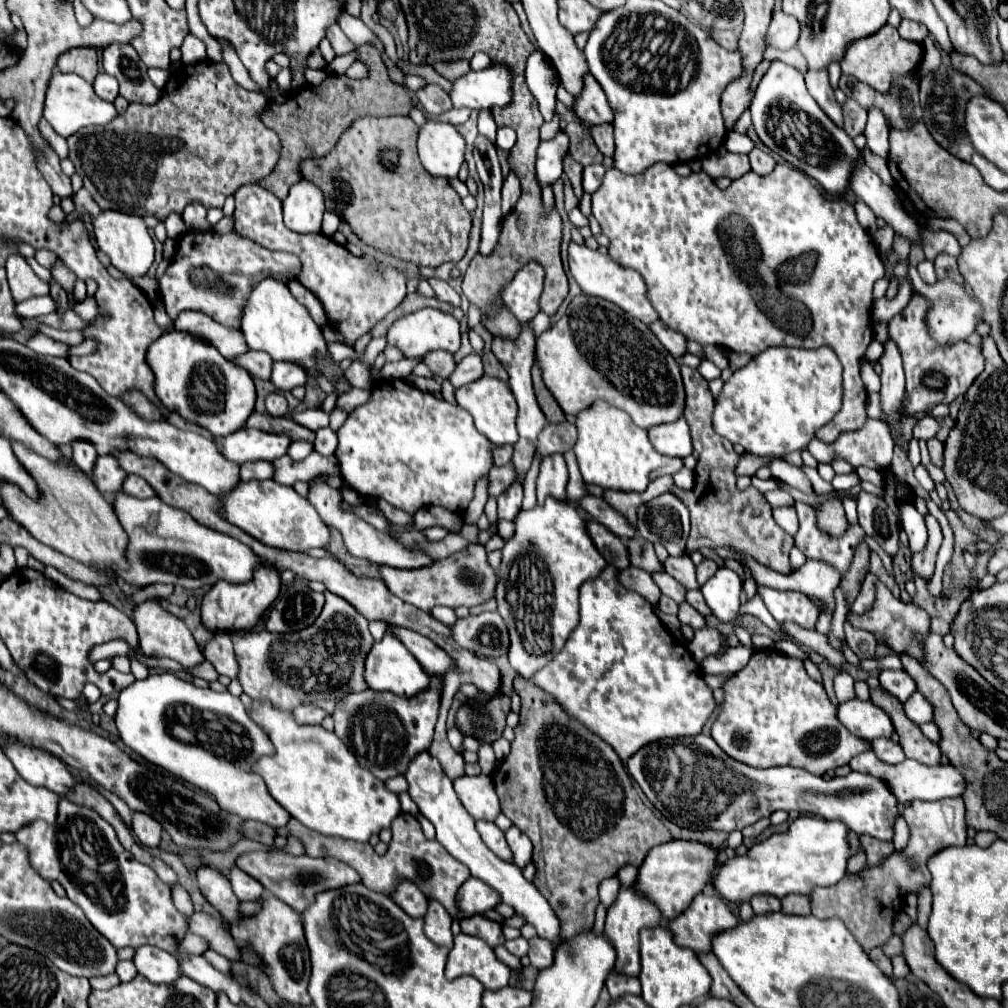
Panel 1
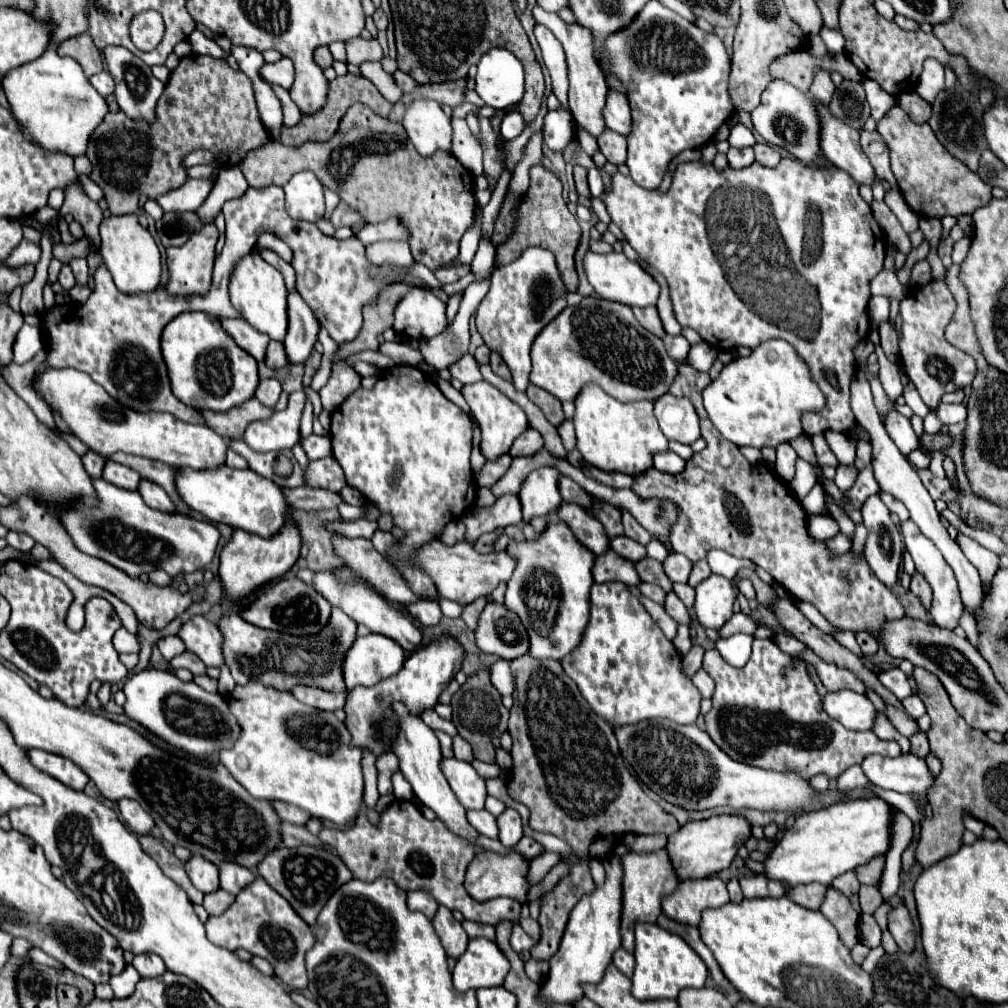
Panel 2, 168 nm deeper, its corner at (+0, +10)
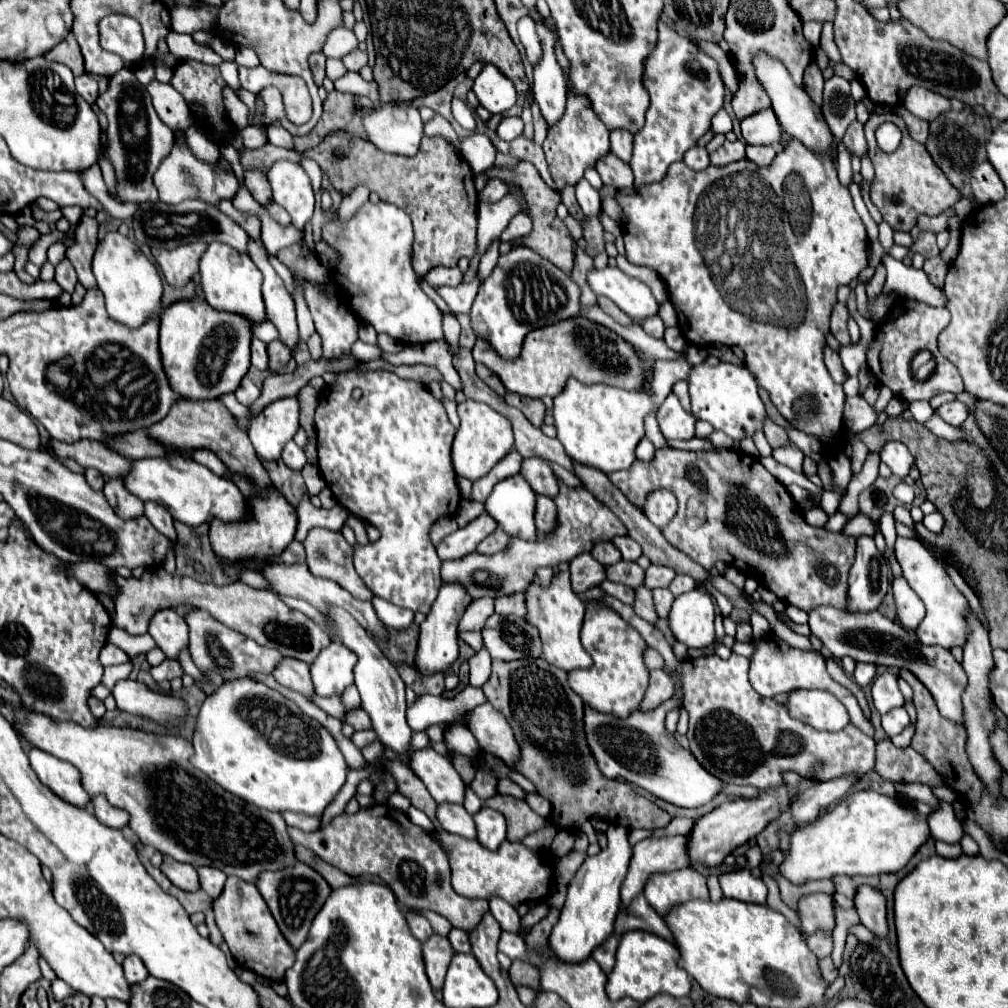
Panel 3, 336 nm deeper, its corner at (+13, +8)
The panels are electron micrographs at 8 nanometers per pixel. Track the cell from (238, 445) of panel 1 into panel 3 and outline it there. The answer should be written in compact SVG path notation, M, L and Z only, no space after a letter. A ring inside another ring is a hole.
M286 397L270 403L264 411L250 419L248 437L260 459L276 461L298 427L298 399Z

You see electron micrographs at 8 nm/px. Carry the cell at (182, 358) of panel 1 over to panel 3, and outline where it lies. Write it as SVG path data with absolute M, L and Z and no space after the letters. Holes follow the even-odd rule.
M200 299L166 307L160 317L160 355L172 391L188 401L234 393L250 367L250 339L250 323L244 317L216 311Z

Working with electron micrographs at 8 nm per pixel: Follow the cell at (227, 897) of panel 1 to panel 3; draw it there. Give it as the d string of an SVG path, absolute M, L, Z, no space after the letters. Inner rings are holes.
M164 857L164 863L160 865L162 873L182 891L198 891L200 883L198 883L198 873L190 863L180 863L172 857Z

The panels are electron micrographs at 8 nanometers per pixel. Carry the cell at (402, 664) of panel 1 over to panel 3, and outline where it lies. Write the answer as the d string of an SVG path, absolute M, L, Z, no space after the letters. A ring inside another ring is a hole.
M330 643L318 659L312 663L312 681L316 695L332 697L342 695L346 687L354 683L352 669L356 665L356 653L348 651L342 643Z

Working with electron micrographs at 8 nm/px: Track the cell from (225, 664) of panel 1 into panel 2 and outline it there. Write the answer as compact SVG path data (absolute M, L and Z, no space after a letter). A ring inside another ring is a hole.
M203 615L191 617L181 625L177 637L183 641L185 649L195 653L207 667L221 667L221 633L215 623L207 621Z

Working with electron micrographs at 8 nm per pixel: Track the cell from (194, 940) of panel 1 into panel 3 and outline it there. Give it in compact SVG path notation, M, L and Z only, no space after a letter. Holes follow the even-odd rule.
M234 875L228 877L224 891L218 899L214 899L214 917L216 925L224 937L224 941L230 947L230 953L238 961L238 965L256 971L258 975L270 979L270 981L282 981L288 967L292 967L296 959L294 947L280 935L276 921L272 919L272 913L268 911L268 905L264 903L260 891L254 883L244 883L242 879L236 879Z

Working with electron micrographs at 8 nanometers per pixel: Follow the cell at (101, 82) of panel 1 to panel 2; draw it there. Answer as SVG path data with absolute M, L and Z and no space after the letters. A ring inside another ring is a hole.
M101 71L101 73L93 75L93 77L89 77L89 83L91 83L103 97L111 95L113 89L115 89L115 81L113 81L113 77L111 77L107 71Z

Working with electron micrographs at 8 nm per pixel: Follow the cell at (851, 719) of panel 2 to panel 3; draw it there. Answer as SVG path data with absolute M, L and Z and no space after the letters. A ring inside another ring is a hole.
M796 689L788 699L790 715L824 731L840 731L850 719L846 707L828 691L808 691Z

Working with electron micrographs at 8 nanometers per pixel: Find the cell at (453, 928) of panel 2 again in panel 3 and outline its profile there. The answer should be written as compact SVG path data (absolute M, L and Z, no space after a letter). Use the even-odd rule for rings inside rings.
M438 933L428 937L428 943L424 943L424 963L426 963L426 975L434 989L442 989L446 969L450 965L454 951L448 937L442 937Z

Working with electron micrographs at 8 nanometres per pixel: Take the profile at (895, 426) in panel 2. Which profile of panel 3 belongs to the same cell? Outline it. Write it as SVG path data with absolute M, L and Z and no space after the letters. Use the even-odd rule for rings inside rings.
M888 441L882 447L880 457L882 457L882 463L886 463L892 469L892 473L898 477L906 477L914 463L908 447L904 447L904 443L900 443L900 441Z

